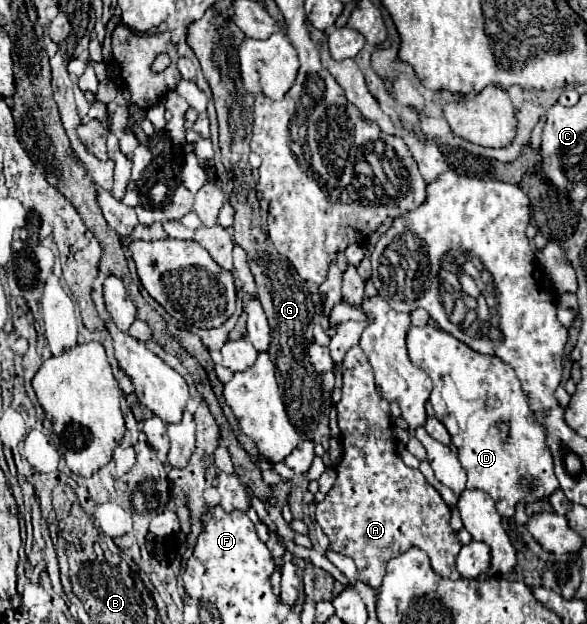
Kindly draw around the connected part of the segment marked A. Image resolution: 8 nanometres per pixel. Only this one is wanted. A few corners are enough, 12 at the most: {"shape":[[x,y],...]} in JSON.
{"shape":[[366,353],[342,361],[330,549],[382,585],[410,547],[458,579],[450,507],[396,453]]}

